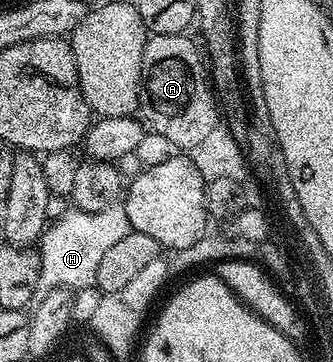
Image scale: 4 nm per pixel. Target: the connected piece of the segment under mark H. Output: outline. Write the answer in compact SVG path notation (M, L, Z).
M123 206L82 212L72 207L59 221L48 223L43 229L43 235L37 241L39 253L39 288L70 288L78 290L94 285L97 266L110 248L125 234L133 231L127 209Z

